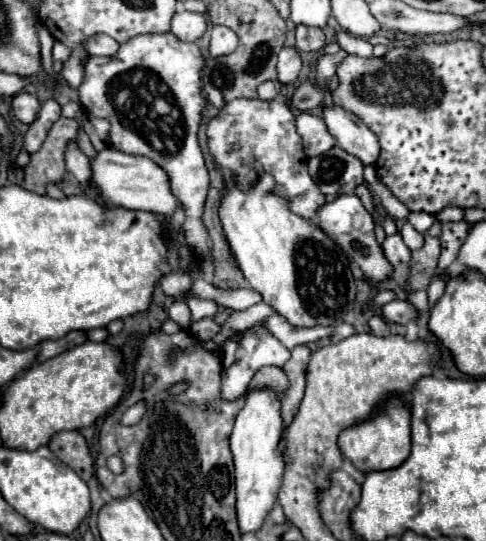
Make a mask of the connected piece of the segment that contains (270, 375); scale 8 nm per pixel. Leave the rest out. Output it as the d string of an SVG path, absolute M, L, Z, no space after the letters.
M263 366L261 370L255 372L249 388L245 392L251 392L251 390L257 390L257 388L263 388L263 390L273 390L279 400L283 398L285 390L289 388L289 380L287 380L287 374L277 368L277 366Z

